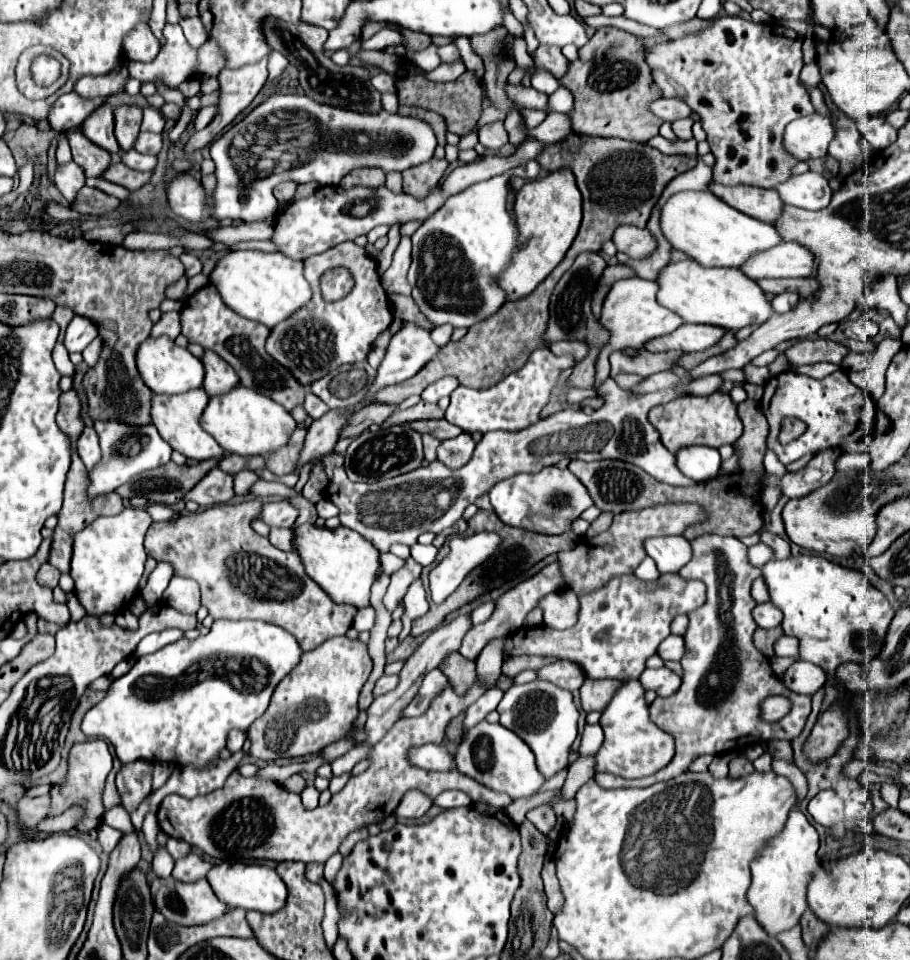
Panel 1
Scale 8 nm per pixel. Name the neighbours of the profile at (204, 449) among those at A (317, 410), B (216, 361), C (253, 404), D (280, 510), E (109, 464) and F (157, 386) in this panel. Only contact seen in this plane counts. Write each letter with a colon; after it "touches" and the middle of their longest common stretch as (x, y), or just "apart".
A: apart
B: touches (206, 392)
C: touches (207, 431)
D: apart
E: touches (161, 437)
F: touches (177, 394)

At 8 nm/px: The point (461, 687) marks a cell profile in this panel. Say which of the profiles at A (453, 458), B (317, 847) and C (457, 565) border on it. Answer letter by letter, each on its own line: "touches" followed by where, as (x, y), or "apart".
A: apart
B: touches (465, 691)
C: apart

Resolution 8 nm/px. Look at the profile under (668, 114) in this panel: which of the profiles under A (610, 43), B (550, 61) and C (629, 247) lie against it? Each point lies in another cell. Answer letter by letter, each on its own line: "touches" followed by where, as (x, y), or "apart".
A: touches (652, 112)
B: apart
C: apart

